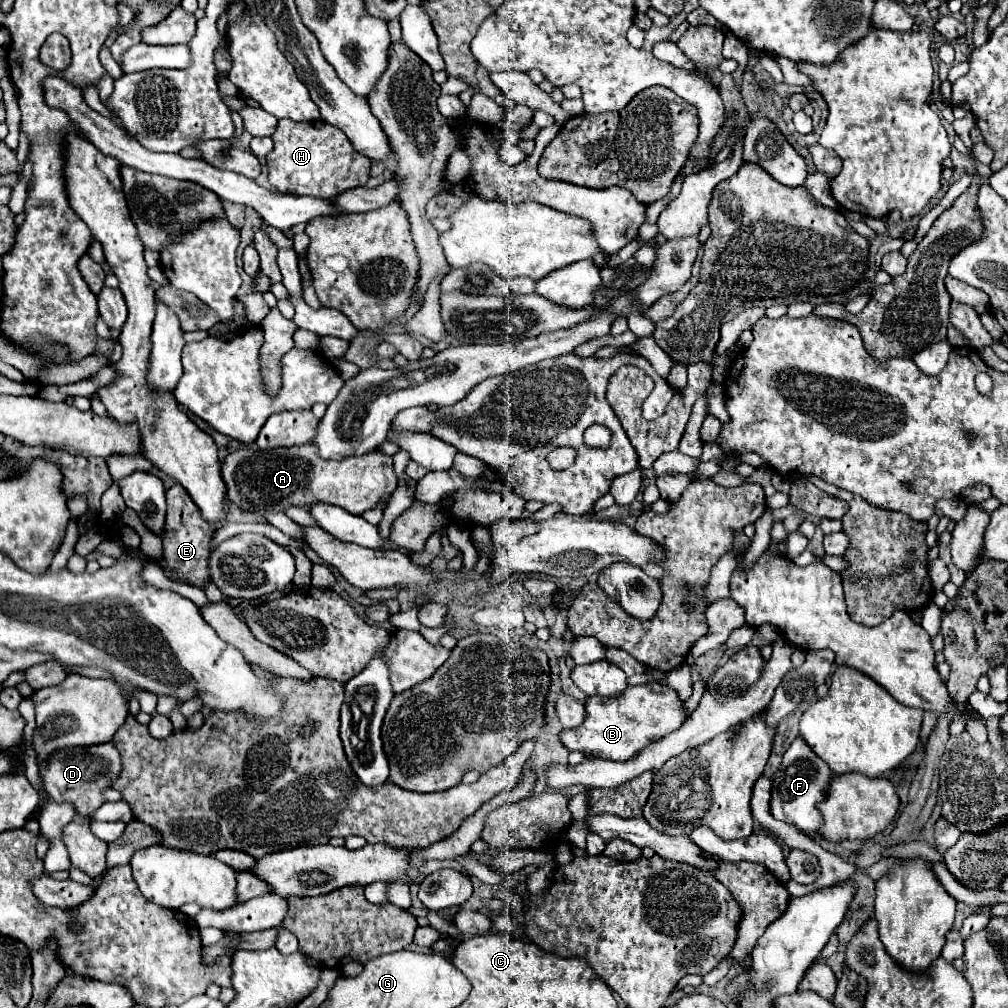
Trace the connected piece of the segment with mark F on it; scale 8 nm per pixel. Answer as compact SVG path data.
M797 737L791 747L783 755L783 763L777 769L773 777L773 787L771 787L771 801L769 801L769 811L773 813L775 819L785 821L795 825L799 831L809 831L815 833L821 827L821 815L817 813L817 801L825 797L825 789L831 781L831 769L817 757L803 741Z

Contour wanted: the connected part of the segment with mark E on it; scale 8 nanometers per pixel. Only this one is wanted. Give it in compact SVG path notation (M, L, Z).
M179 483L167 489L165 497L167 497L167 515L165 515L165 533L163 533L163 557L153 559L153 563L157 563L165 571L165 575L171 577L173 581L205 589L209 583L207 559L215 529L201 517L199 507L193 503L189 493Z

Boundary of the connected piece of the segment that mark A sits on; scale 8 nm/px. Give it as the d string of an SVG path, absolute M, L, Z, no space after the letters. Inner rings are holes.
M315 445L279 447L269 451L241 449L227 455L221 473L227 485L227 497L243 511L259 515L283 511L287 505L313 505L315 501L325 501L361 515L375 507L377 501L389 499L397 489L393 459L379 449L341 461L321 459Z

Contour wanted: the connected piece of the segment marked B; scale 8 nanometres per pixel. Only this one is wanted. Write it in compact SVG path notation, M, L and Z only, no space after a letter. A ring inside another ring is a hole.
M647 683L627 687L621 697L587 697L585 721L571 731L561 731L561 743L569 751L581 751L585 755L627 761L633 753L639 753L643 745L659 741L669 731L679 727L685 719L683 701L677 693L661 683Z

